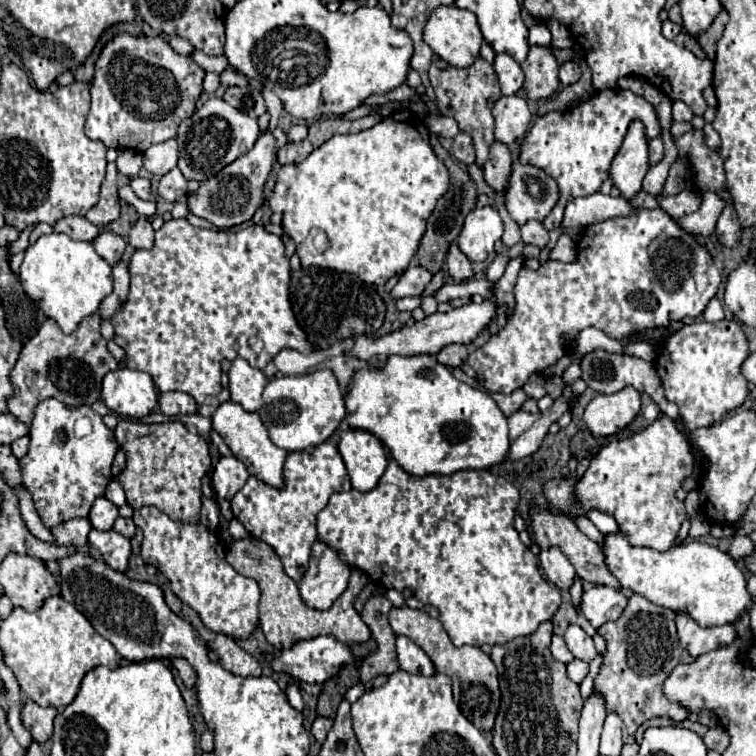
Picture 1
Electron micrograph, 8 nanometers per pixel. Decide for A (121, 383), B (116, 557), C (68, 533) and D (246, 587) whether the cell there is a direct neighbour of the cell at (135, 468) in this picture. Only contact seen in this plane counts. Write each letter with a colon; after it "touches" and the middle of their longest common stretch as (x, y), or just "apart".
A: touches (129, 417)
B: apart
C: apart
D: touches (166, 514)

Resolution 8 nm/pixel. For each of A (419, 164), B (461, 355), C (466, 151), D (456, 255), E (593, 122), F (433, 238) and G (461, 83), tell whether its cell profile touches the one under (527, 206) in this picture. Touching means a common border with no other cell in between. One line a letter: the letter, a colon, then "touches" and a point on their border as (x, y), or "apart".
A: apart
B: apart
C: apart
D: apart
E: touches (545, 174)
F: apart
G: apart

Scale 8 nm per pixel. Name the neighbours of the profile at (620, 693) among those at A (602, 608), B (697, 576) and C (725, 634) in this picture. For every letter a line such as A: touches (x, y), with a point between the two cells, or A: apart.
A: touches (619, 615)
B: touches (653, 602)
C: touches (679, 639)

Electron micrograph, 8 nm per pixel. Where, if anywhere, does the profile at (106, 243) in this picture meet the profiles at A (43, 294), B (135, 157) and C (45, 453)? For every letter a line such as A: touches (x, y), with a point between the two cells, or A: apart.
A: touches (99, 255)
B: apart
C: apart

